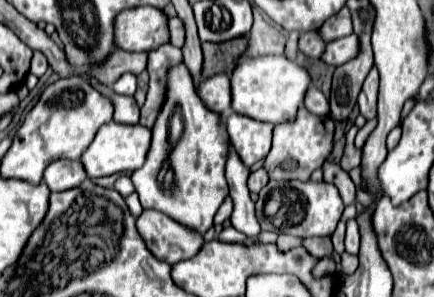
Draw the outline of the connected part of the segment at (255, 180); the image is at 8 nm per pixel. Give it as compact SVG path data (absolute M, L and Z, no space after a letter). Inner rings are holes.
M260 167L260 169L256 169L256 171L252 171L252 173L250 173L248 189L250 189L250 191L254 191L254 193L258 193L266 183L268 183L268 173L264 171L264 167Z

